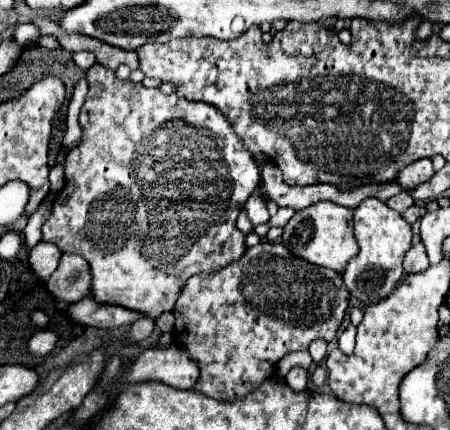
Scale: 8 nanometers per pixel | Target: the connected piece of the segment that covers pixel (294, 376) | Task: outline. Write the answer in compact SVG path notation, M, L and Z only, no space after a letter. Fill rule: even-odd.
M295 366L295 368L291 368L289 370L289 374L285 376L285 382L287 382L287 386L291 388L291 390L295 390L295 392L303 392L305 388L307 388L307 370L303 370L303 368L299 368L299 366Z

